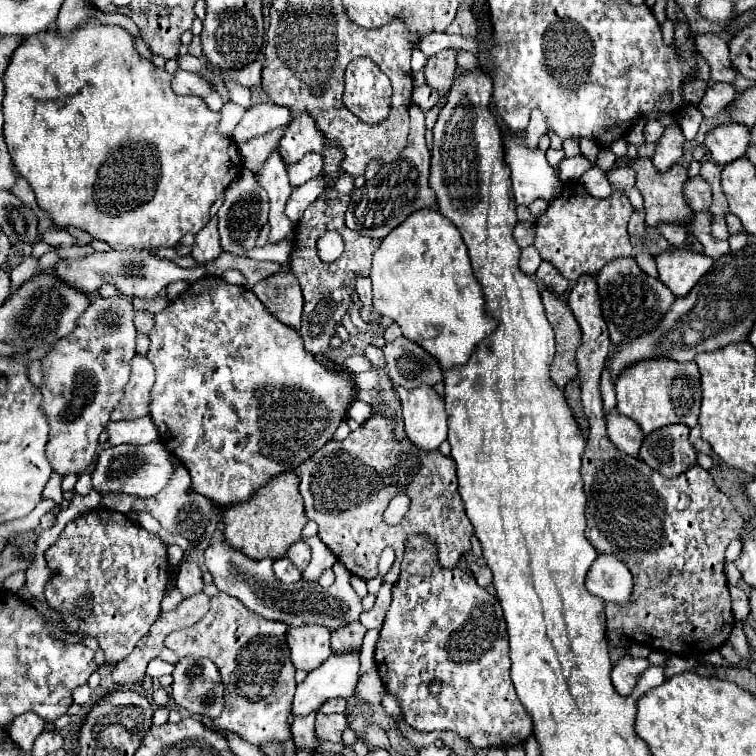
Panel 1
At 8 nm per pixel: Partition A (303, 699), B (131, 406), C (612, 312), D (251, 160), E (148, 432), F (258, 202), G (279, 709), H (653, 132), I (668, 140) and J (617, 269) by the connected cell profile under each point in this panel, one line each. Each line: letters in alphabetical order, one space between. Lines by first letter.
A
B
C J
D
E
F
G
H
I

